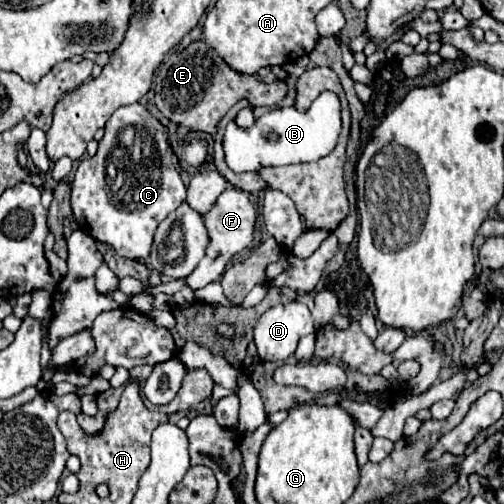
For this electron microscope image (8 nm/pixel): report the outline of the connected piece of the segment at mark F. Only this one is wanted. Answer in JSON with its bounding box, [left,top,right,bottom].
[185,187,257,289]

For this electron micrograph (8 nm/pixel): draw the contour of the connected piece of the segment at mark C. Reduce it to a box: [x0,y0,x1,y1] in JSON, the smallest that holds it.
[71,103,185,259]

